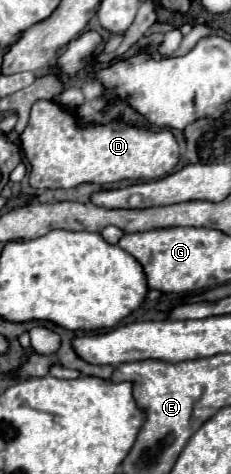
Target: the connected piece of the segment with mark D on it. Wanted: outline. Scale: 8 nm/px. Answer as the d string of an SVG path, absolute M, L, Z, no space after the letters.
M37 101L29 123L19 135L31 167L29 183L35 189L71 189L81 183L115 183L123 179L161 179L179 163L179 145L169 129L151 131L113 121L101 127L77 127L75 115L51 101Z

